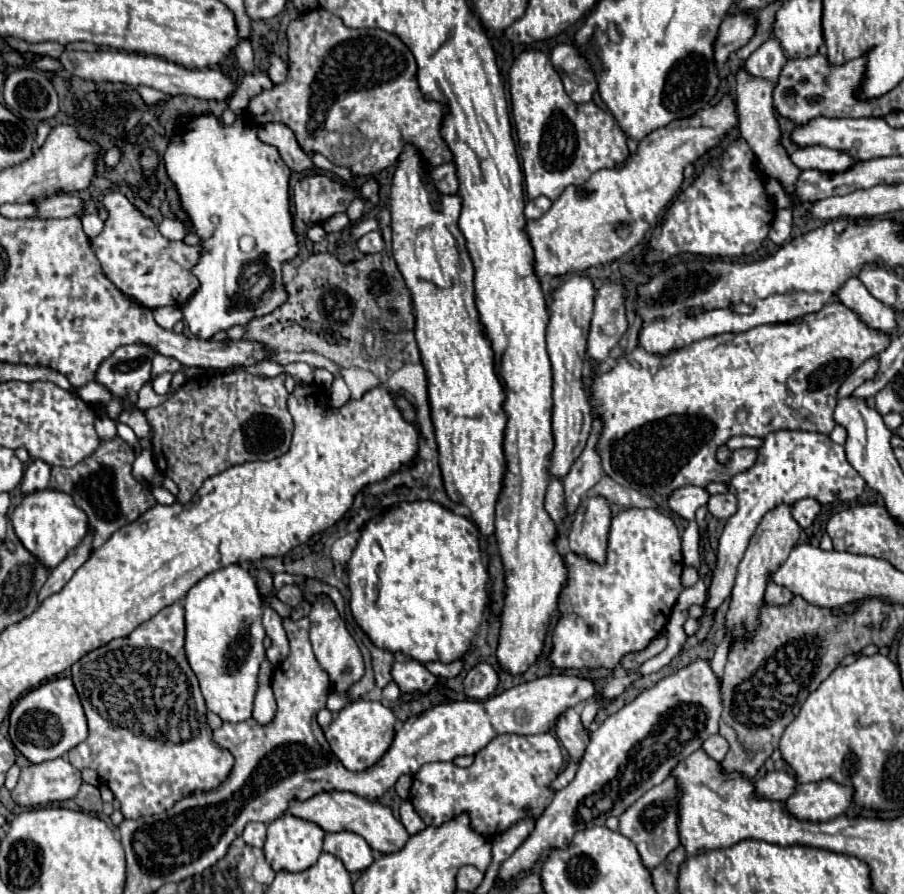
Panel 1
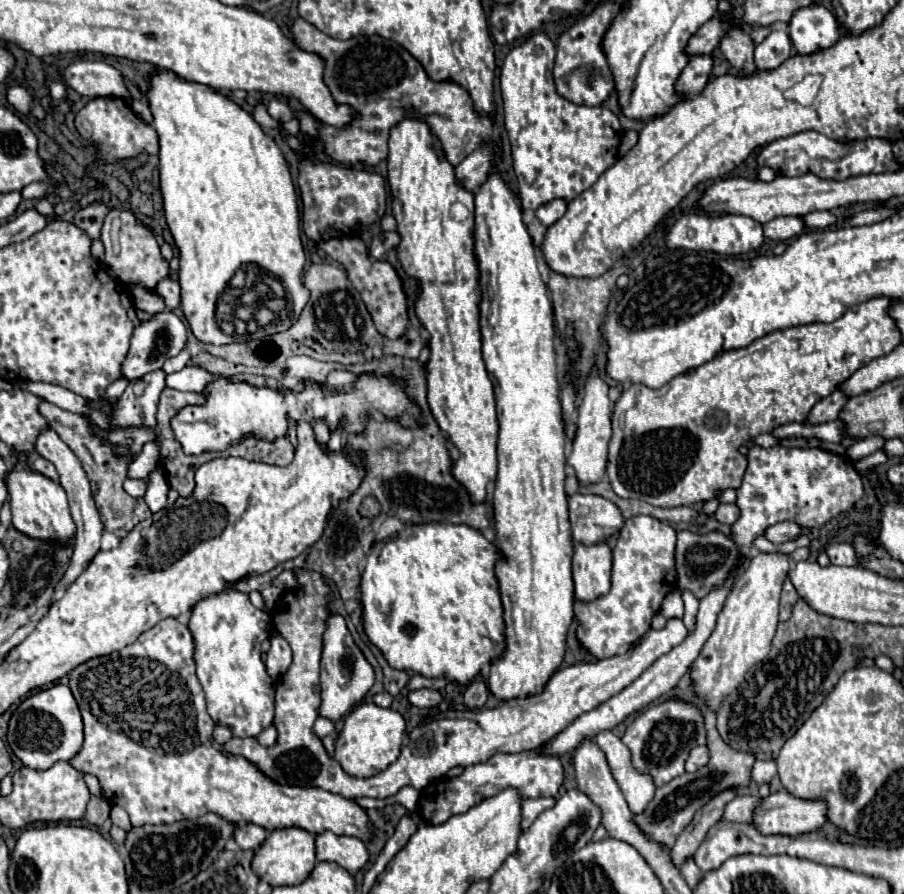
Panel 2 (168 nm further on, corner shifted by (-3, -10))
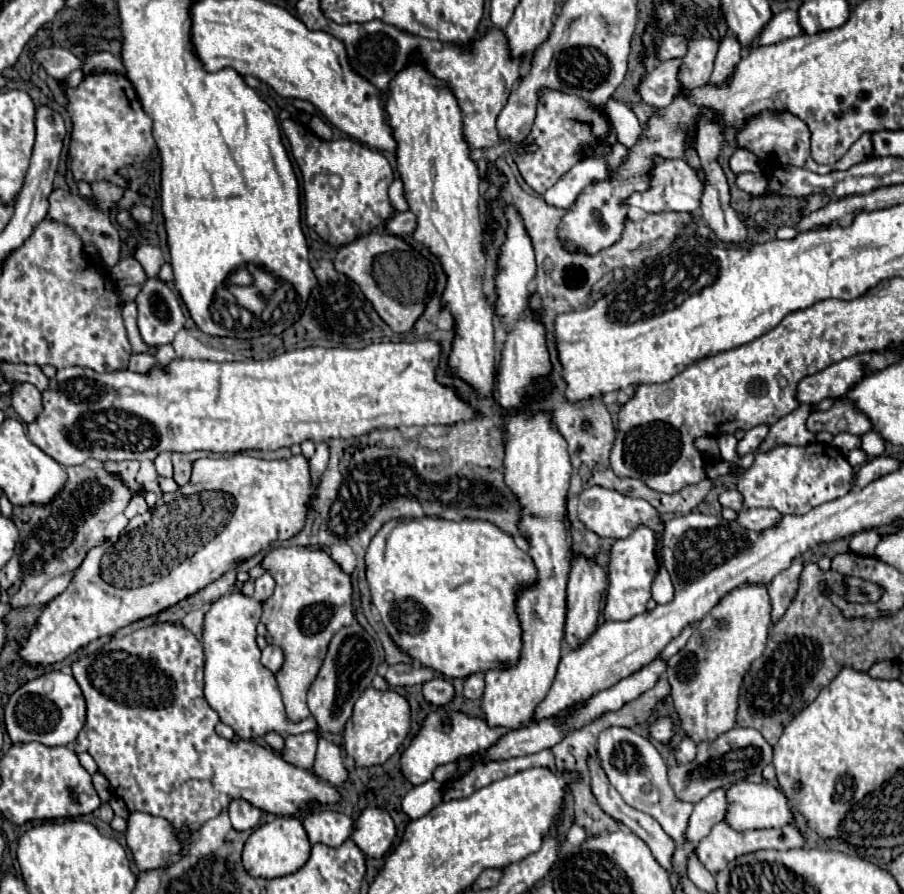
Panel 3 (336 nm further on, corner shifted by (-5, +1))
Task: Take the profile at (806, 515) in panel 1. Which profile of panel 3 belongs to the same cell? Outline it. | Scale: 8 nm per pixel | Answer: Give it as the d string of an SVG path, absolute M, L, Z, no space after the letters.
M742 509L738 511L736 523L746 527L746 529L754 529L754 531L762 531L768 529L772 525L776 525L776 521L780 521L780 513L776 509Z

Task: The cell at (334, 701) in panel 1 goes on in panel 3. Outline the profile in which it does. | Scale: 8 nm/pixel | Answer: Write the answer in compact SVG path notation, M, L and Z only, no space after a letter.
M232 591L228 595L222 595L218 601L214 601L210 605L210 609L204 615L204 633L202 633L204 655L206 655L204 695L210 703L210 707L220 715L220 721L230 725L240 739L258 739L258 737L264 737L266 733L272 733L272 731L276 731L282 737L298 735L298 733L306 733L306 731L316 731L318 727L316 727L316 721L312 717L308 717L308 721L300 721L300 723L292 723L288 719L284 705L282 705L282 699L280 699L280 691L278 691L274 673L264 669L264 665L260 663L260 649L256 645L256 625L260 621L260 615L262 615L260 603L252 597L242 595L240 591Z

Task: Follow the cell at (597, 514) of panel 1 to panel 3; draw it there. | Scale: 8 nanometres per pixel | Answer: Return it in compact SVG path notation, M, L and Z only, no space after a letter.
M574 557L566 589L566 627L564 627L564 641L570 649L576 649L582 643L586 643L596 631L604 589L606 589L606 573L600 569L600 565L590 563L586 557Z

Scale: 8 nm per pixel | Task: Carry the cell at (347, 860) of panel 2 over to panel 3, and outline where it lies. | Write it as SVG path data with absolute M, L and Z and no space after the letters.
M316 809L302 817L302 825L310 843L324 843L330 847L340 847L346 839L352 837L352 819L340 811Z

